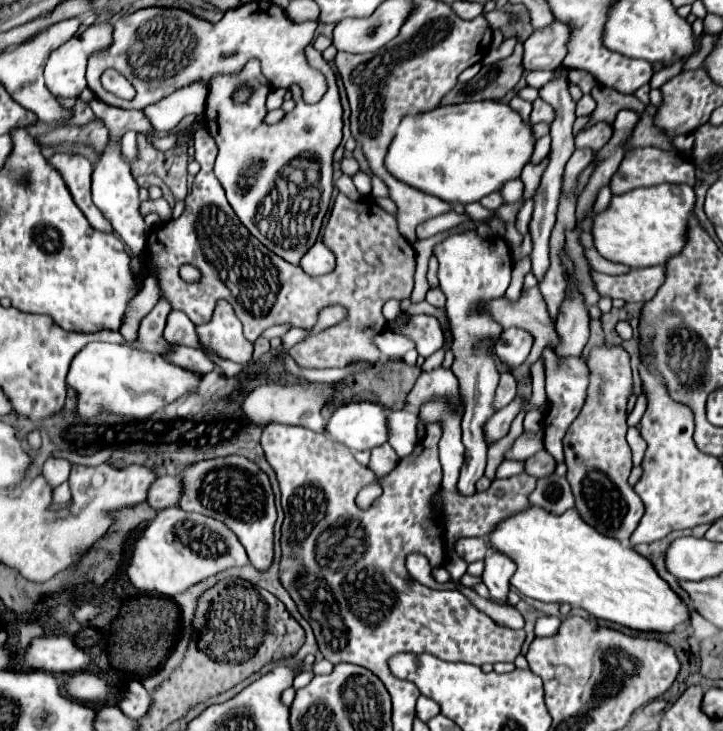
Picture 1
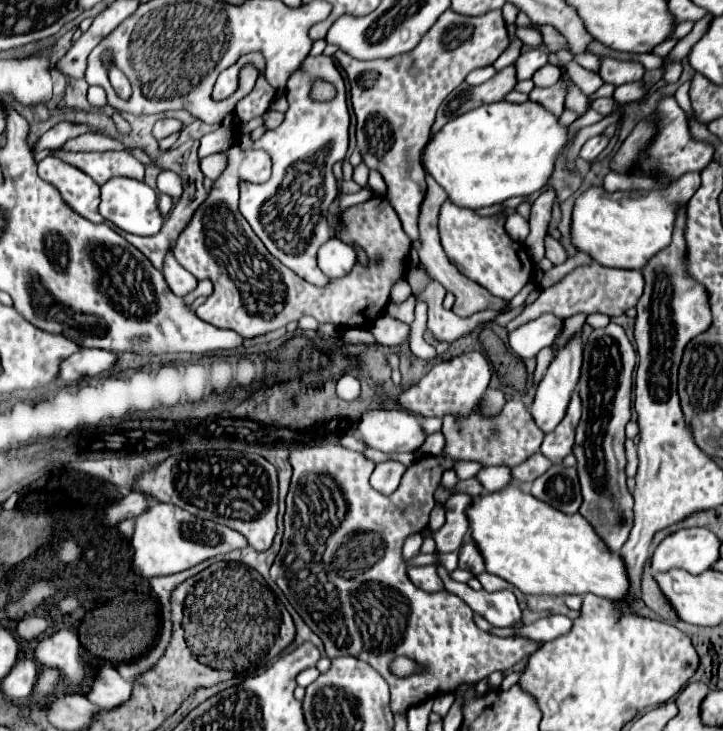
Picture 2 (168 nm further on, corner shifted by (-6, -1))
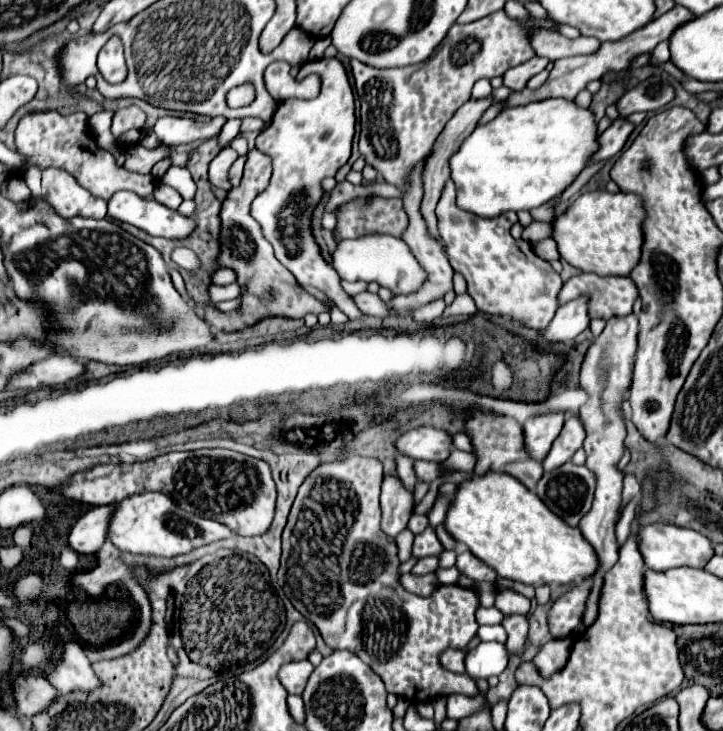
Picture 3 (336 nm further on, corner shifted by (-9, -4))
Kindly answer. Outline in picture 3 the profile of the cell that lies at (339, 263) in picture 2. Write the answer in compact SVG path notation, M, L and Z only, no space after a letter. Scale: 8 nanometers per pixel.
M362 236L356 240L342 240L332 254L332 268L346 282L378 282L380 286L390 288L394 294L414 292L426 278L404 240L394 236Z

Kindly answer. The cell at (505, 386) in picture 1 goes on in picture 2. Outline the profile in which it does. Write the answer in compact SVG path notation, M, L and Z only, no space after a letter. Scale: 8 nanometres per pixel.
M495 389L485 391L485 413L489 415L491 411L495 413L497 409L501 409L501 403L505 403L505 395L501 391L495 391Z

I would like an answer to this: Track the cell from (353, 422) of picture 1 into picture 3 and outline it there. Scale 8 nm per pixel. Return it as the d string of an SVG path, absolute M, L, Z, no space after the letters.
M418 426L398 436L398 442L394 442L394 446L398 448L400 454L408 458L442 462L448 458L452 450L452 440L446 430L438 430L432 426Z

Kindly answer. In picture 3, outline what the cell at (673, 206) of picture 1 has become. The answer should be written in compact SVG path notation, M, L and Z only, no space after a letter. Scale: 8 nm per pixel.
M594 190L578 196L574 204L554 220L552 238L558 244L560 256L582 272L596 272L598 276L628 276L638 264L640 248L644 244L642 220L646 220L642 198L634 194Z

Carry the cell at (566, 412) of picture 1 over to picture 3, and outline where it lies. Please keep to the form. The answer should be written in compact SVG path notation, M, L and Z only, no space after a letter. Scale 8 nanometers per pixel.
M568 416L564 422L562 432L554 440L548 456L544 458L544 470L554 470L562 464L566 464L578 448L582 448L584 442L584 426L578 416Z

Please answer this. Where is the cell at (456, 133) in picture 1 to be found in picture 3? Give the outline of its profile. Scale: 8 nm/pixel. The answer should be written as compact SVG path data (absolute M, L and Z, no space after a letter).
M550 98L526 106L504 108L494 120L478 124L464 144L448 160L450 176L456 184L458 206L482 218L494 218L508 210L532 210L562 194L584 170L586 160L596 152L596 124L590 110L578 108L570 100Z

